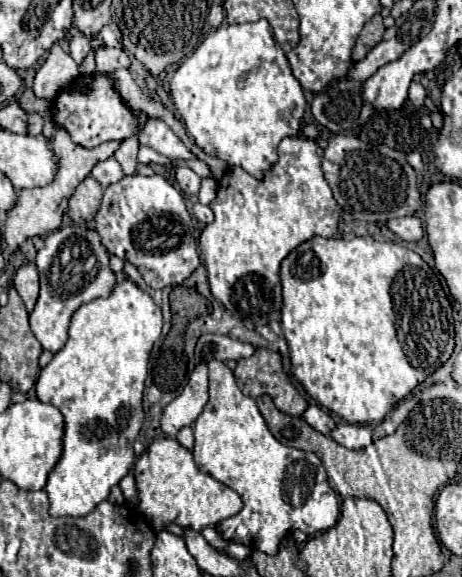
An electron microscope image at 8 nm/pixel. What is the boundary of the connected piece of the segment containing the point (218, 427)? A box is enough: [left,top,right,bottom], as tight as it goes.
[193,359,339,555]

